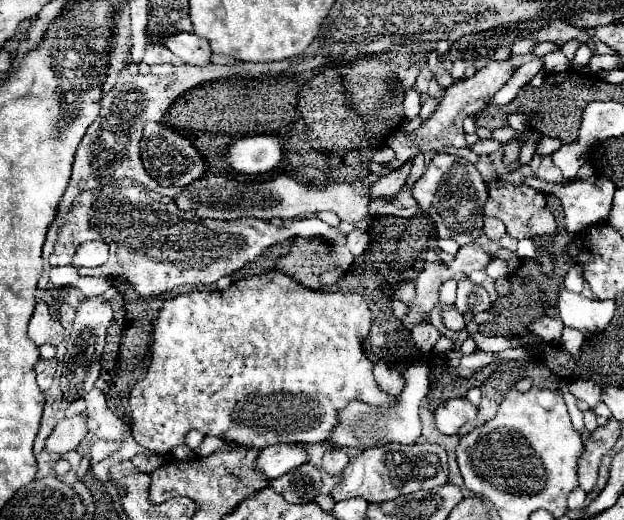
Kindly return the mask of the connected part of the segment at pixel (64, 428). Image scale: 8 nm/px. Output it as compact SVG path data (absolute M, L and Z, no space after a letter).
M77 413L69 419L61 419L45 441L45 449L57 453L67 453L69 449L75 449L87 435L87 417L87 413Z

